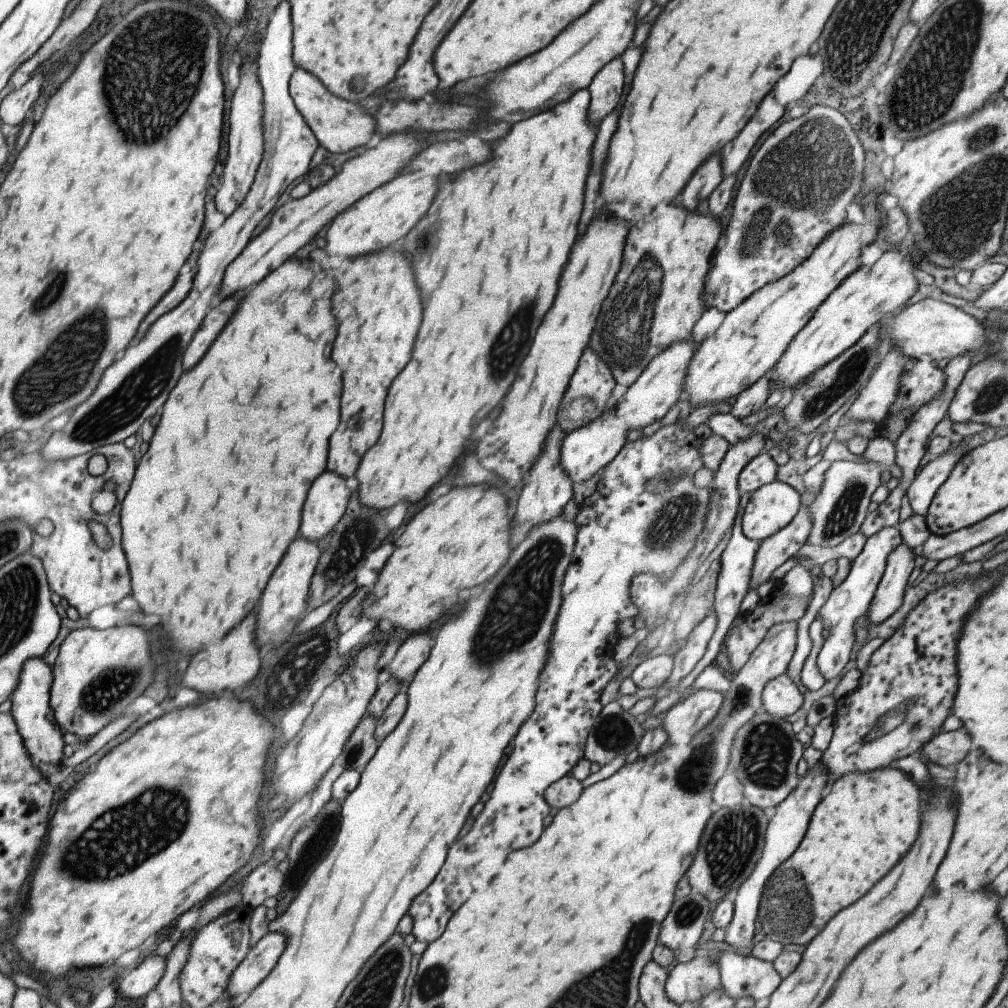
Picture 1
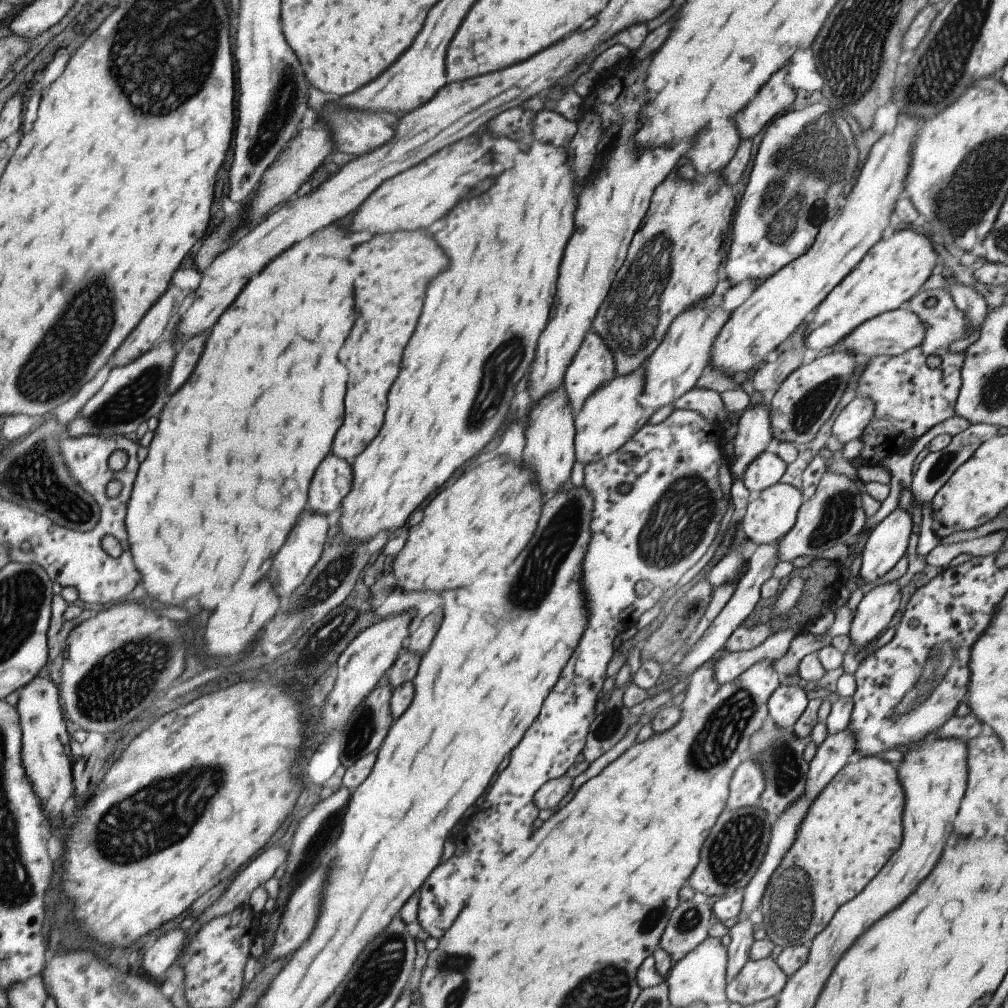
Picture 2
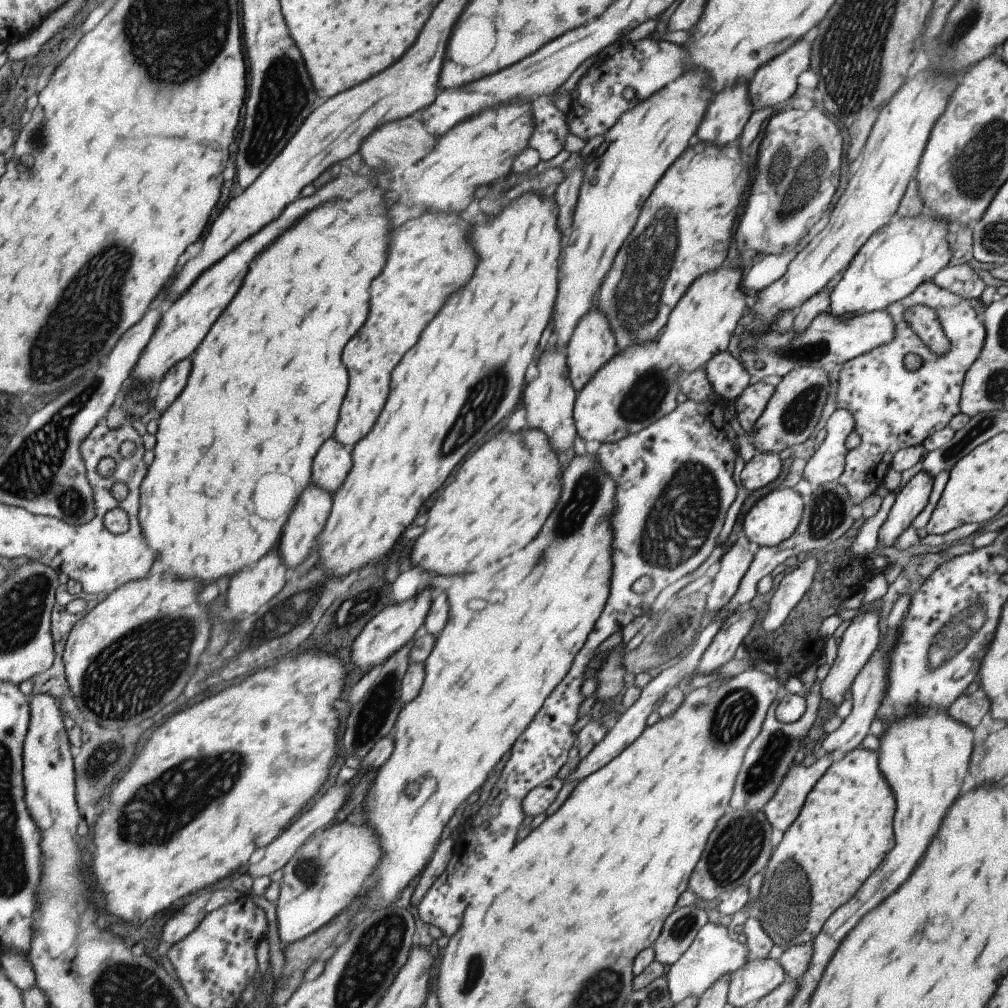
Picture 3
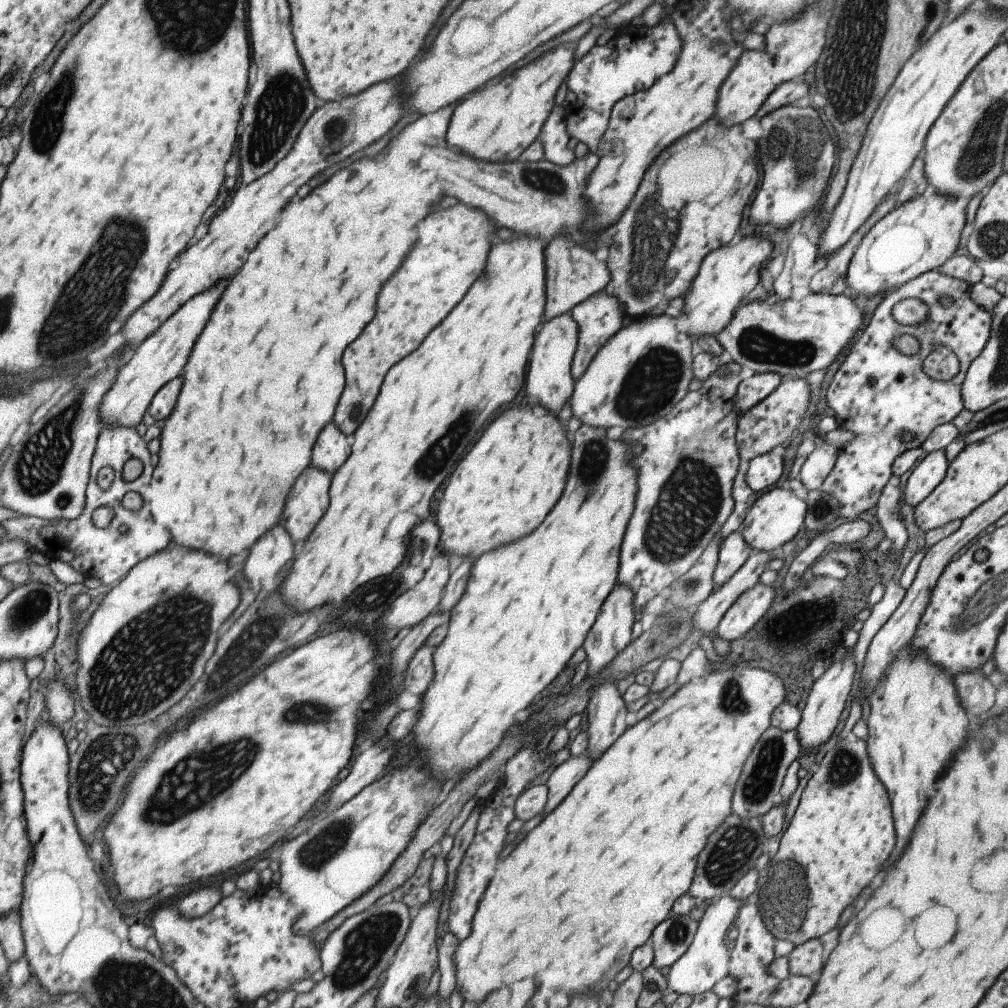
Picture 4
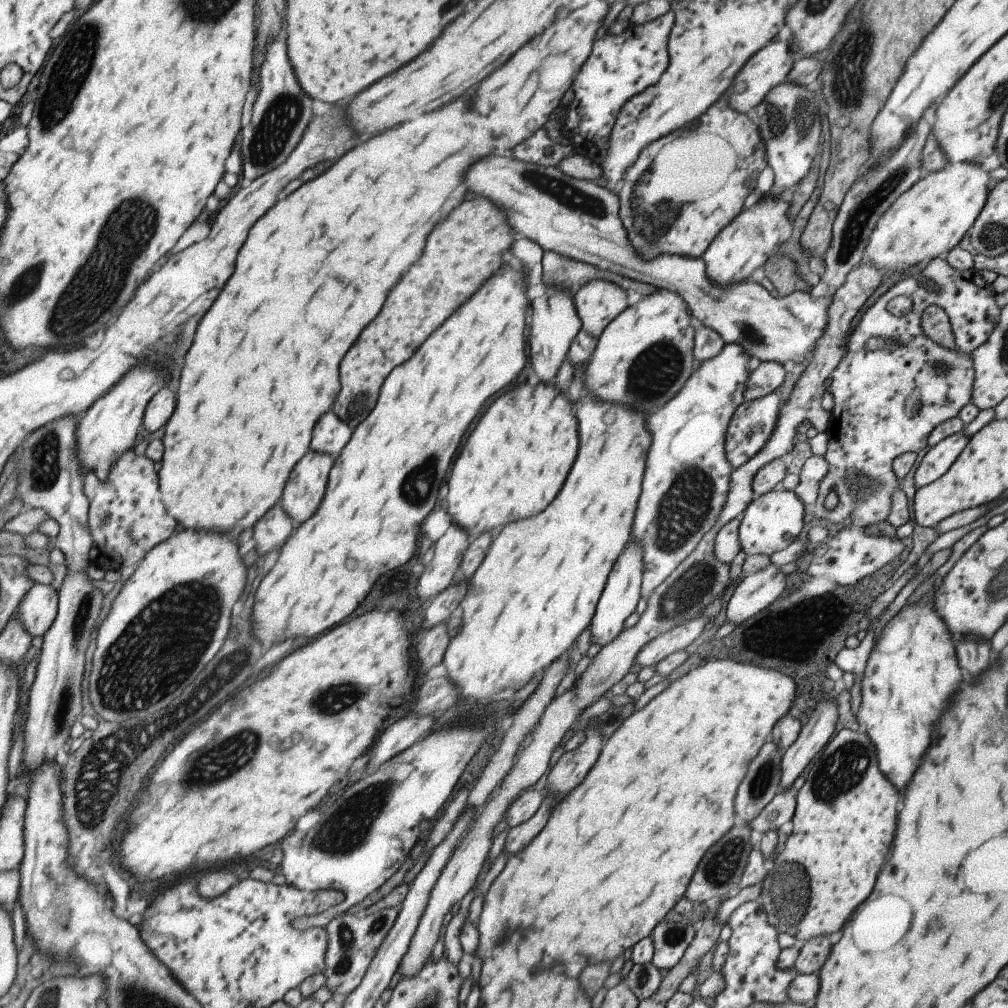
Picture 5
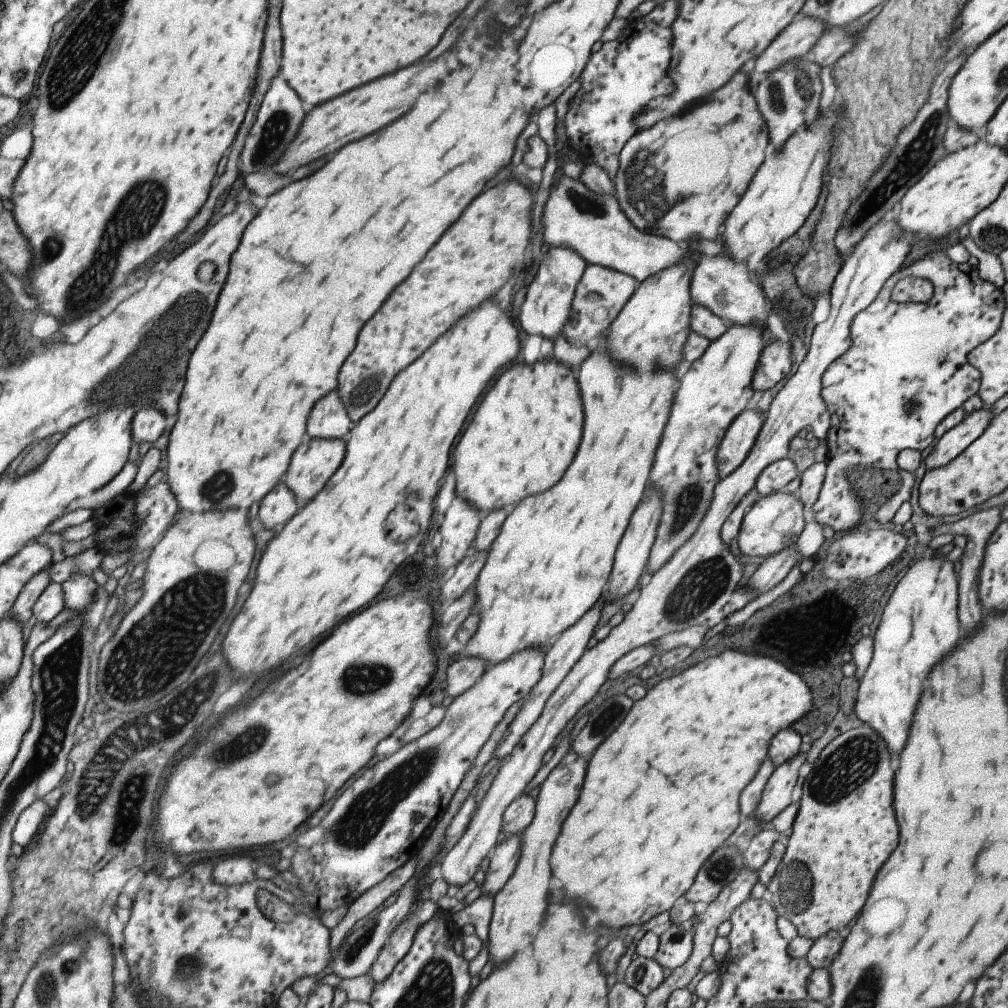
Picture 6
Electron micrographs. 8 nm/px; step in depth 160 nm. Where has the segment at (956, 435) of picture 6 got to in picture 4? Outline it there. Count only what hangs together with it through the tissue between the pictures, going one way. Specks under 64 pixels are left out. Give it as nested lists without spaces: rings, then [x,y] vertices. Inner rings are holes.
[[[943,449],[928,452],[927,455],[911,470],[905,480],[904,501],[912,508],[921,502],[935,488],[946,473],[948,460]]]

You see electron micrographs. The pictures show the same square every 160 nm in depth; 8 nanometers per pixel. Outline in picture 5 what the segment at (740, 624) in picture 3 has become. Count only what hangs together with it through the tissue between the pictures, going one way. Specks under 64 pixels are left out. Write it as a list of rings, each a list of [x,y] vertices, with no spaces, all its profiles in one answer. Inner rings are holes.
[[[769,563],[765,568],[741,579],[725,606],[726,620],[738,625],[757,611],[769,606],[783,592],[785,575],[778,566]]]

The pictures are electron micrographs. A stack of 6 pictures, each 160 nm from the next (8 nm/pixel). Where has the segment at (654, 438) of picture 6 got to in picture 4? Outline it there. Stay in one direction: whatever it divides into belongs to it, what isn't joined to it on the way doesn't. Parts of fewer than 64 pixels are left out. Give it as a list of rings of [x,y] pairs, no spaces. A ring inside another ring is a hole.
[[[583,423],[574,431],[571,446],[570,463],[563,494],[557,500],[557,504],[551,508],[551,512],[545,515],[545,520],[529,532],[527,536],[517,540],[517,542],[511,542],[511,544],[505,544],[505,546],[499,545],[490,551],[484,552],[481,556],[477,556],[477,558],[469,556],[471,570],[467,579],[467,586],[465,586],[461,598],[449,611],[448,629],[443,642],[440,642],[434,648],[432,663],[433,668],[435,668],[435,678],[433,678],[431,686],[427,688],[427,692],[421,696],[423,698],[423,706],[421,706],[421,712],[419,712],[421,718],[417,720],[417,724],[413,728],[413,734],[415,734],[417,746],[421,750],[425,750],[425,754],[427,754],[423,758],[423,764],[427,768],[431,768],[433,778],[441,778],[440,783],[447,786],[446,788],[458,783],[458,778],[461,775],[465,775],[467,771],[470,771],[470,768],[478,767],[478,764],[483,759],[486,759],[491,754],[491,751],[494,751],[502,736],[517,724],[515,714],[519,710],[523,710],[531,702],[536,701],[539,692],[565,668],[565,664],[571,658],[571,654],[579,646],[582,646],[587,631],[591,628],[595,617],[598,615],[600,604],[616,584],[620,544],[622,543],[622,536],[624,535],[629,516],[633,512],[633,498],[635,498],[636,493],[636,470],[630,465],[630,459],[639,454],[641,448],[639,444],[634,444],[630,447],[629,443],[621,439],[609,439],[605,435],[605,429],[595,428]]]

